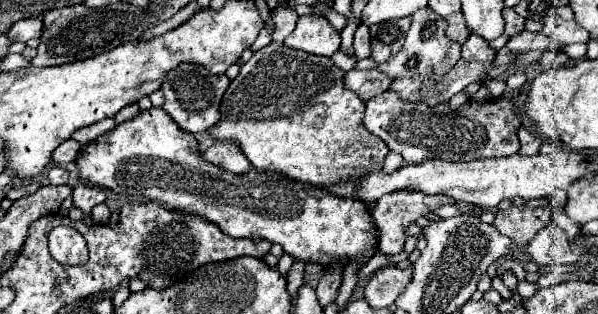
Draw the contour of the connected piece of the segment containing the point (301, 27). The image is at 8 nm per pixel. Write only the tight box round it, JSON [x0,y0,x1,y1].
[285,16,341,56]

